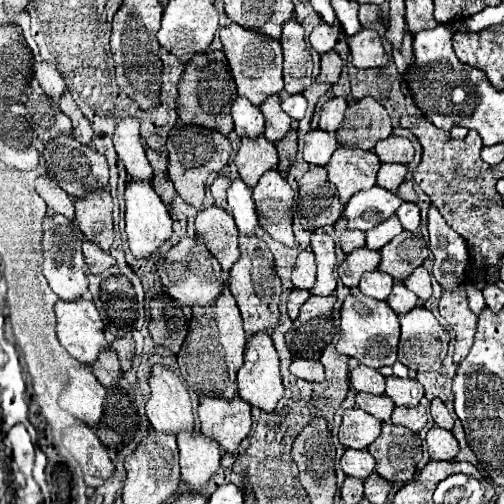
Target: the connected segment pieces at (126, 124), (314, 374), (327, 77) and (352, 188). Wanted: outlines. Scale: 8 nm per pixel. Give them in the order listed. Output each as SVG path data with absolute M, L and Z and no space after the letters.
M134 116L118 120L116 130L114 130L114 148L116 148L118 158L124 162L130 178L150 182L152 166L146 160L138 128L140 128L140 122Z
M294 360L290 364L290 372L306 382L322 382L324 380L324 366L318 360Z
M334 50L322 54L322 68L320 68L320 74L318 74L318 82L336 84L342 66L344 66L344 62L342 62L342 58Z
M338 146L326 164L328 180L336 186L340 202L346 204L356 192L368 190L376 184L380 160L370 150Z

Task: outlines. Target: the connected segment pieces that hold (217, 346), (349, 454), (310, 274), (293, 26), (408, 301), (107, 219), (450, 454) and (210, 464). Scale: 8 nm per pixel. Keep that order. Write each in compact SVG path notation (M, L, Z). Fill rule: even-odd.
M224 282L224 288L216 298L216 304L192 306L188 336L182 344L182 350L176 356L182 378L200 396L234 396L238 392L236 372L242 366L244 344L246 332L242 328L242 316L228 284Z
M346 448L342 460L340 460L340 468L344 470L346 476L354 476L354 478L368 478L374 472L374 458L368 450L352 450Z
M304 250L298 254L298 260L292 270L292 284L300 290L310 290L316 280L316 260L312 250Z
M294 18L286 20L282 26L282 54L284 54L284 90L288 94L304 92L312 84L312 58L304 42L304 28Z
M396 282L392 288L392 294L388 296L388 304L396 314L406 314L414 306L418 306L418 296L410 292L402 282Z
M104 188L88 190L84 198L74 198L76 222L82 234L96 242L102 250L110 250L114 242L112 226L112 198Z
M432 426L426 434L426 444L428 444L428 454L430 460L454 460L458 454L458 442L452 432Z
M180 432L178 436L178 450L180 450L180 468L182 478L196 490L218 472L222 450L216 440L210 440L202 432Z

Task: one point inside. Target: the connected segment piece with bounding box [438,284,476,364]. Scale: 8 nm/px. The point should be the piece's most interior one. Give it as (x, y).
(453, 305)

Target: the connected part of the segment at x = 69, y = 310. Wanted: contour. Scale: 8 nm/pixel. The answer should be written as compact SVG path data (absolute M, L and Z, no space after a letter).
M58 300L56 302L56 336L60 344L82 364L92 364L100 350L108 346L104 324L92 300Z

